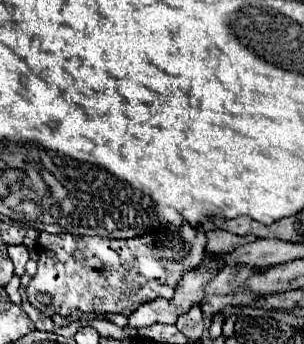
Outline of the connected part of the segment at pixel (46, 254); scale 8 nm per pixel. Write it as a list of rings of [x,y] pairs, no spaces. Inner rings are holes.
[[[184,222],[180,230],[170,230],[170,234],[146,234],[144,238],[109,239],[99,236],[68,236],[68,234],[46,234],[42,232],[38,238],[38,274],[30,280],[28,286],[28,300],[34,308],[42,310],[46,316],[62,314],[70,316],[74,310],[78,312],[94,312],[94,314],[106,314],[106,312],[118,312],[118,314],[132,314],[136,306],[142,302],[150,302],[156,298],[172,298],[174,288],[178,280],[184,276],[188,268],[196,268],[202,262],[202,256],[206,246],[206,232],[202,228],[192,228]],[[38,294],[50,294],[52,304],[38,302]]]

